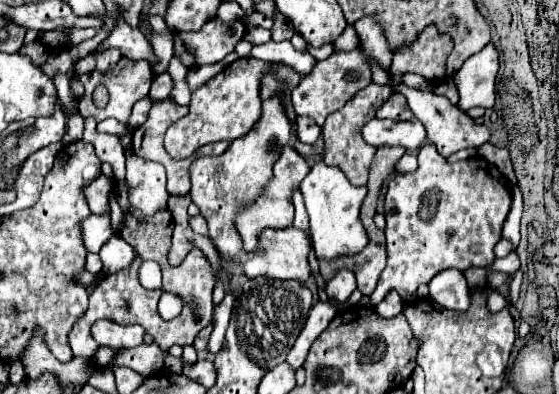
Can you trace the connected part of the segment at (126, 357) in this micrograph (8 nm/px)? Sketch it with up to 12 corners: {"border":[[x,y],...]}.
{"border":[[139,345],[117,351],[111,367],[131,367],[143,377],[163,369],[163,351]]}

